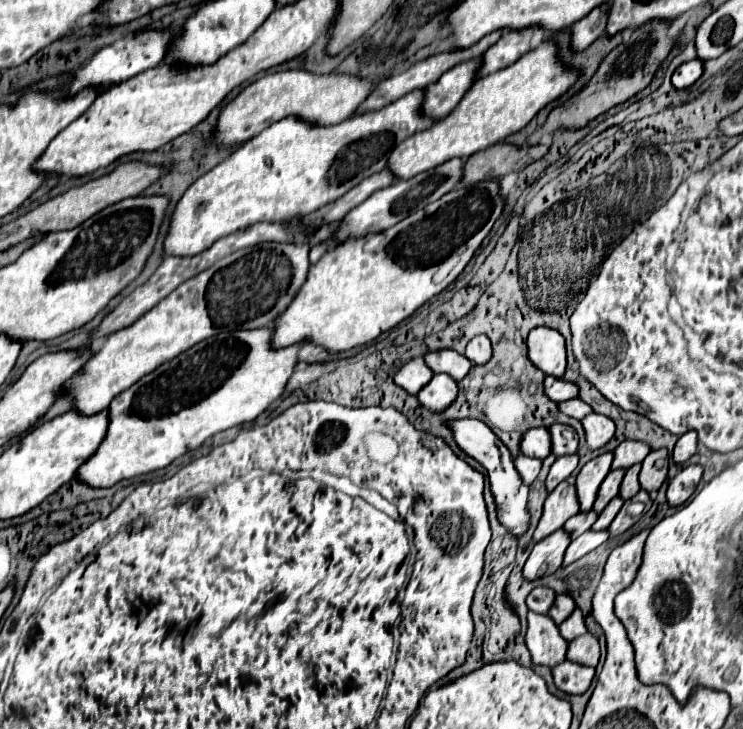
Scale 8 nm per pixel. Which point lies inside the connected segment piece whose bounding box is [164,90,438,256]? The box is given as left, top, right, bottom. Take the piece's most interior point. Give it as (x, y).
(293, 167)

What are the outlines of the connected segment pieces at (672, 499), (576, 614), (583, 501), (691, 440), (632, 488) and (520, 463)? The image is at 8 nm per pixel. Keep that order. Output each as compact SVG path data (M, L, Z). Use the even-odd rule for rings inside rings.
M694 464L694 466L686 466L684 470L680 470L668 484L668 504L670 506L682 506L694 492L698 482L702 480L702 466Z
M576 608L568 620L564 620L560 624L560 634L566 638L566 640L574 640L582 634L586 634L586 626L584 626L584 616L582 612Z
M612 452L600 454L586 462L582 470L576 476L576 490L578 490L578 500L580 500L580 510L592 510L592 504L596 500L598 488L606 474L610 472L612 464Z
M690 430L686 434L682 434L676 442L676 448L672 452L672 458L676 464L682 464L686 460L690 460L696 454L696 444L698 444L698 434L696 430Z
M634 464L626 470L626 476L622 480L622 486L620 486L620 496L624 500L630 500L638 490L640 490L640 482L638 482L638 472L640 472L640 464Z
M518 456L514 460L514 466L516 466L516 472L520 474L522 482L524 484L532 484L540 472L540 466L542 466L542 460L536 460L536 458L526 458L526 456Z

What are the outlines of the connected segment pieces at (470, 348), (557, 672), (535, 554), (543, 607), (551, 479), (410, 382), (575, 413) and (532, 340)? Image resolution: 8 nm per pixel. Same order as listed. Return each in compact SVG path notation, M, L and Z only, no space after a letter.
M486 334L474 336L474 338L468 342L468 346L466 346L466 356L468 356L468 360L472 360L474 364L484 364L484 362L488 362L488 358L492 356L490 338L486 338Z
M566 660L560 666L554 666L552 674L554 674L554 684L558 686L558 690L566 694L584 694L594 680L596 668L580 666Z
M556 530L544 540L536 542L530 558L524 564L524 578L538 580L542 576L556 572L562 566L562 558L568 544L570 544L570 536L564 530Z
M538 586L538 588L534 588L534 590L528 594L526 604L528 604L528 608L530 608L532 612L548 614L554 598L556 598L554 590L550 590L550 588L546 588L546 586Z
M578 454L556 458L556 462L552 464L550 474L548 474L548 478L546 478L546 488L548 488L548 492L552 492L562 480L566 480L566 478L576 470L576 466L578 466Z
M412 358L410 362L406 362L394 376L394 382L398 386L402 386L406 392L410 394L418 394L418 390L422 386L426 386L430 382L430 378L434 376L432 370L428 370L426 362L422 358Z
M572 398L572 400L560 402L560 404L558 404L558 410L564 412L566 416L576 418L576 420L582 420L584 416L588 416L588 414L592 412L592 408L590 408L586 402L582 402L580 398Z
M540 326L528 334L528 358L544 374L562 378L566 368L564 336L558 330Z

